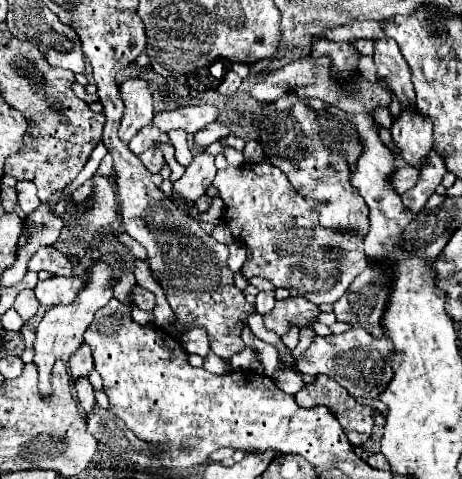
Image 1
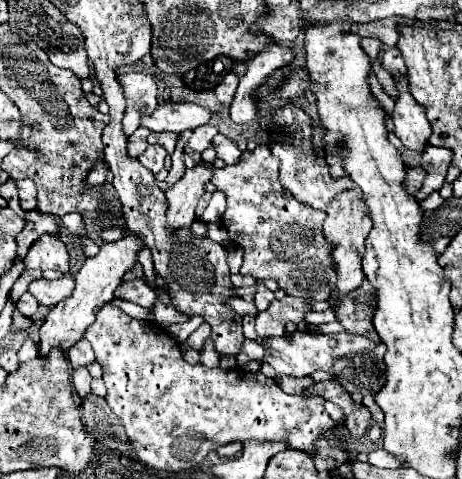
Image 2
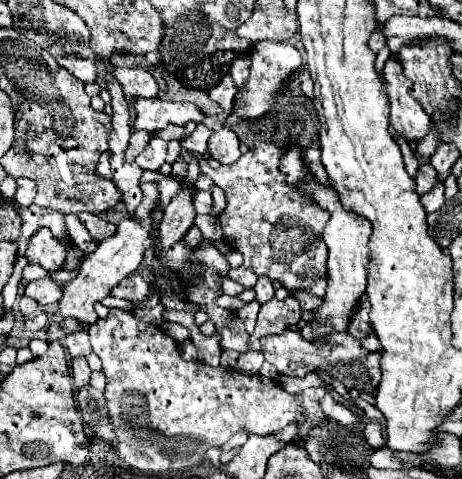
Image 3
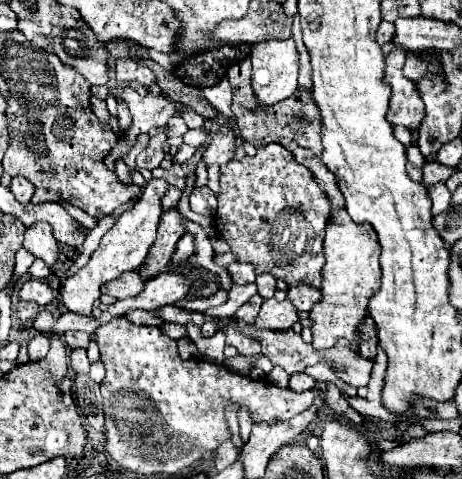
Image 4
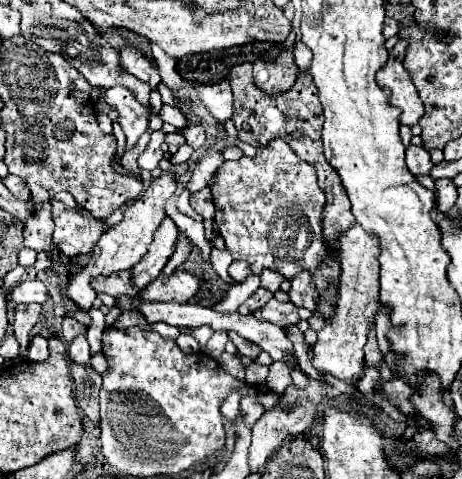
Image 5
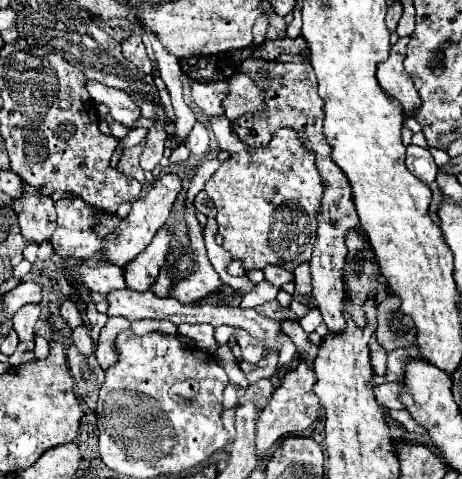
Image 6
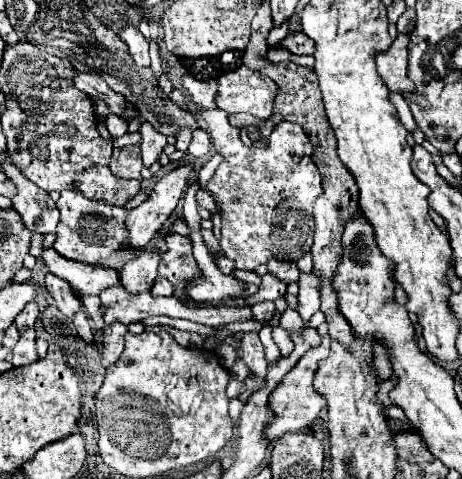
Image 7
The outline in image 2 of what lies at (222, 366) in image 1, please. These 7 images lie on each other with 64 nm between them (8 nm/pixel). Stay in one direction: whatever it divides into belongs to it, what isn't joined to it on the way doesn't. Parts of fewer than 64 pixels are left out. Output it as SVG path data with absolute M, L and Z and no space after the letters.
M208 338L200 350L200 364L208 366L208 368L216 368L218 366L218 360L220 360L220 354L216 352L214 348L214 340Z

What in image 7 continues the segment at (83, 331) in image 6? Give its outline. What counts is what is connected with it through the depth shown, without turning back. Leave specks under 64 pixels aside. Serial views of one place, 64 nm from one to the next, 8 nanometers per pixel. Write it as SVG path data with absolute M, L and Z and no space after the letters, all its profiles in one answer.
M82 310L72 316L72 324L74 324L76 332L78 332L84 340L88 340L88 342L94 340L94 330L92 330L92 326L90 326L90 318L88 318Z

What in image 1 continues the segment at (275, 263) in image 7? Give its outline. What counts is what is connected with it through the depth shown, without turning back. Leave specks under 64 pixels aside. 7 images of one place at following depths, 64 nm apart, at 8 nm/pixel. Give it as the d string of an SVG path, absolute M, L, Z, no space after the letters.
M258 292L258 296L256 296L256 310L260 314L266 314L268 310L274 308L274 302L276 302L274 292Z

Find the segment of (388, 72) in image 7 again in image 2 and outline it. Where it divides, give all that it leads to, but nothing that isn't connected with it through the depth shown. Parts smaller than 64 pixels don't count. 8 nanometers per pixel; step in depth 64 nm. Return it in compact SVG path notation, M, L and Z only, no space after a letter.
M396 74L392 78L394 78L396 90L398 90L398 98L396 98L394 114L392 114L394 134L402 140L402 144L408 150L422 152L424 144L428 142L428 138L432 134L430 122L424 114L424 108L408 92L408 80L402 74Z

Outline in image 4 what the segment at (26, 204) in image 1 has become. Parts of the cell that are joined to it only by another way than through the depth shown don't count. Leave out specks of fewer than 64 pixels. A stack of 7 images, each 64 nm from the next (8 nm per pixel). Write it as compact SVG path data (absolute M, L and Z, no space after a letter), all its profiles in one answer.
M14 176L14 178L12 178L12 182L10 182L10 190L14 192L16 200L20 200L20 202L30 202L32 192L34 192L32 184L30 184L26 178L20 178L20 176Z

